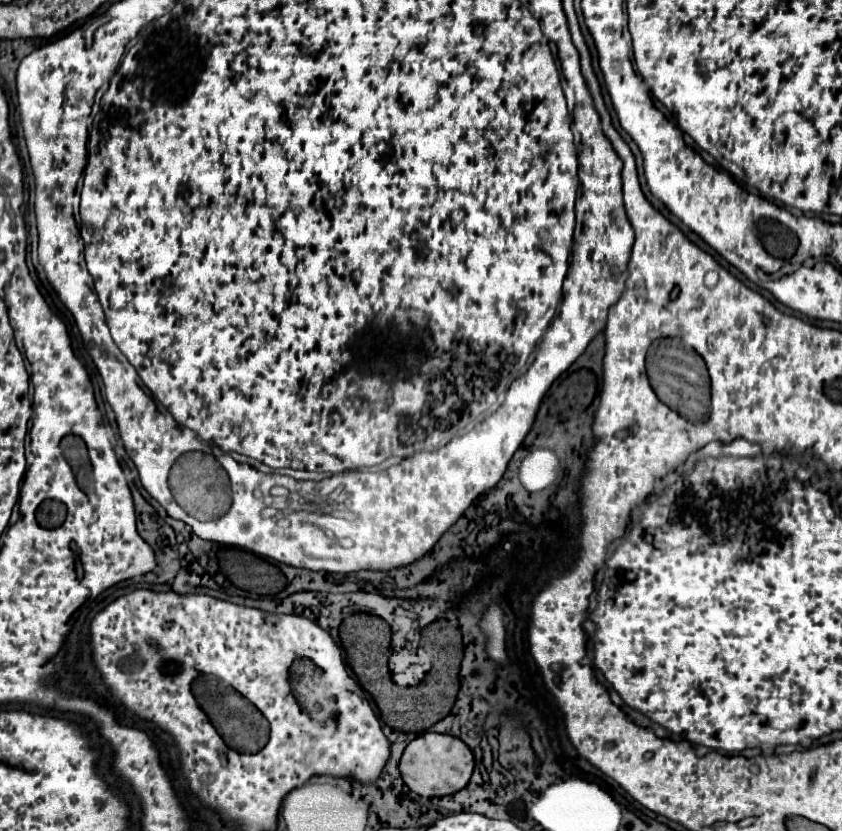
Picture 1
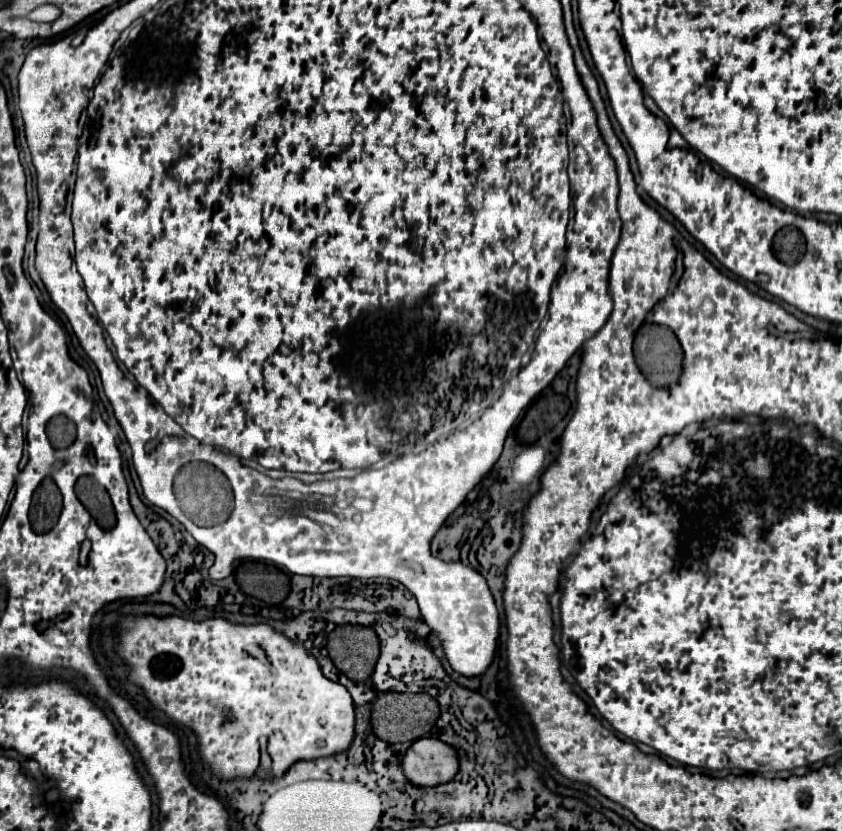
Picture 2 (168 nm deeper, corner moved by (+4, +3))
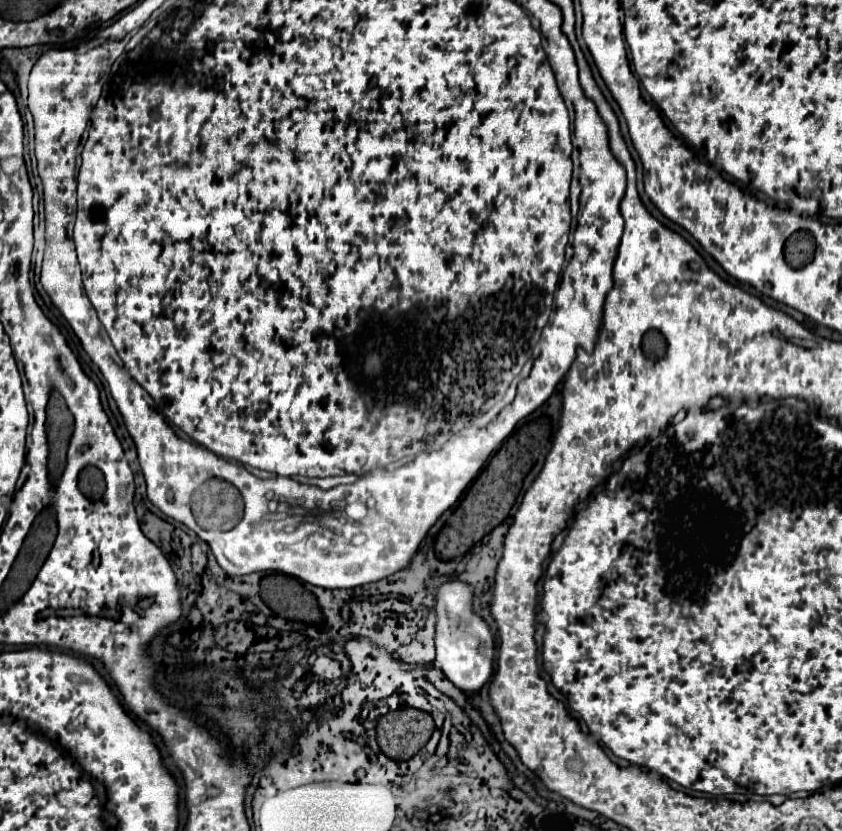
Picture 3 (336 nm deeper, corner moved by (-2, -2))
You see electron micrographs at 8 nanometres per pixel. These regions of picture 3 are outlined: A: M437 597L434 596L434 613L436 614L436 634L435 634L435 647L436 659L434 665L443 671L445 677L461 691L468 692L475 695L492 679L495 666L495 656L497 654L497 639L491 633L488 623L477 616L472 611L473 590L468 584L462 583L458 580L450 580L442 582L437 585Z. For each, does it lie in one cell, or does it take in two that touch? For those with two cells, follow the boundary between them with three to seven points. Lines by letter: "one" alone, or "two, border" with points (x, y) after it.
A: one

